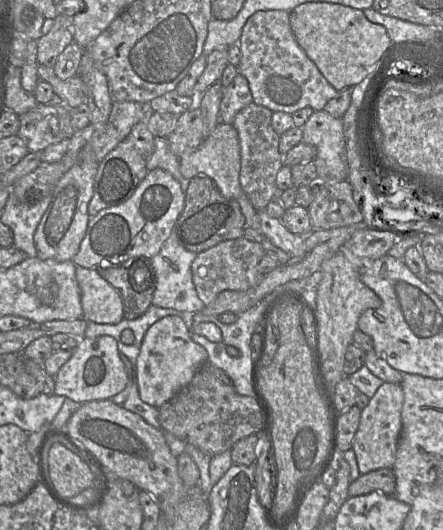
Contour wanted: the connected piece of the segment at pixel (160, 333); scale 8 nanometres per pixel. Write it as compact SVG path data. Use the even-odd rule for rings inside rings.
M166 316L158 320L147 330L137 358L138 392L141 400L159 408L184 388L206 362L209 362L207 350L191 339L182 318Z

